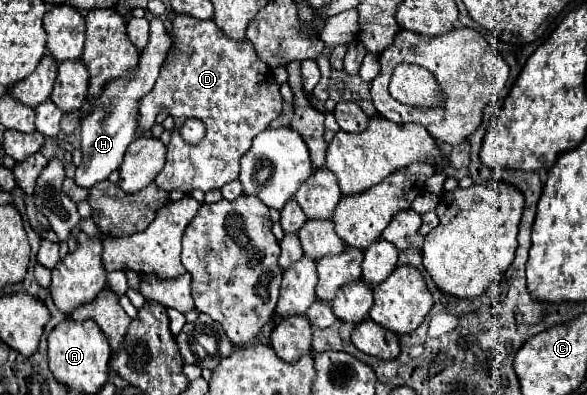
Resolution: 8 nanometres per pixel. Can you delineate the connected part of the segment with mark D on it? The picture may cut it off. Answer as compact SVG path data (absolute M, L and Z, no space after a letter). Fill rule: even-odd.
M175 16L171 32L173 32L173 46L161 68L161 76L159 76L153 92L141 100L139 134L136 139L142 136L141 132L148 131L152 127L153 112L157 114L161 110L167 110L175 118L175 126L171 130L171 142L167 146L165 168L157 174L154 182L167 192L171 192L171 190L177 190L183 194L191 194L193 190L209 192L215 188L223 188L227 182L231 182L239 176L239 158L249 150L251 140L259 132L269 128L271 120L275 120L281 114L283 98L279 94L279 84L275 82L269 66L259 60L259 56L249 40L233 42L215 26L213 20L197 20L191 16ZM187 118L201 118L207 126L205 140L199 146L189 146L189 144L181 142L179 126Z

